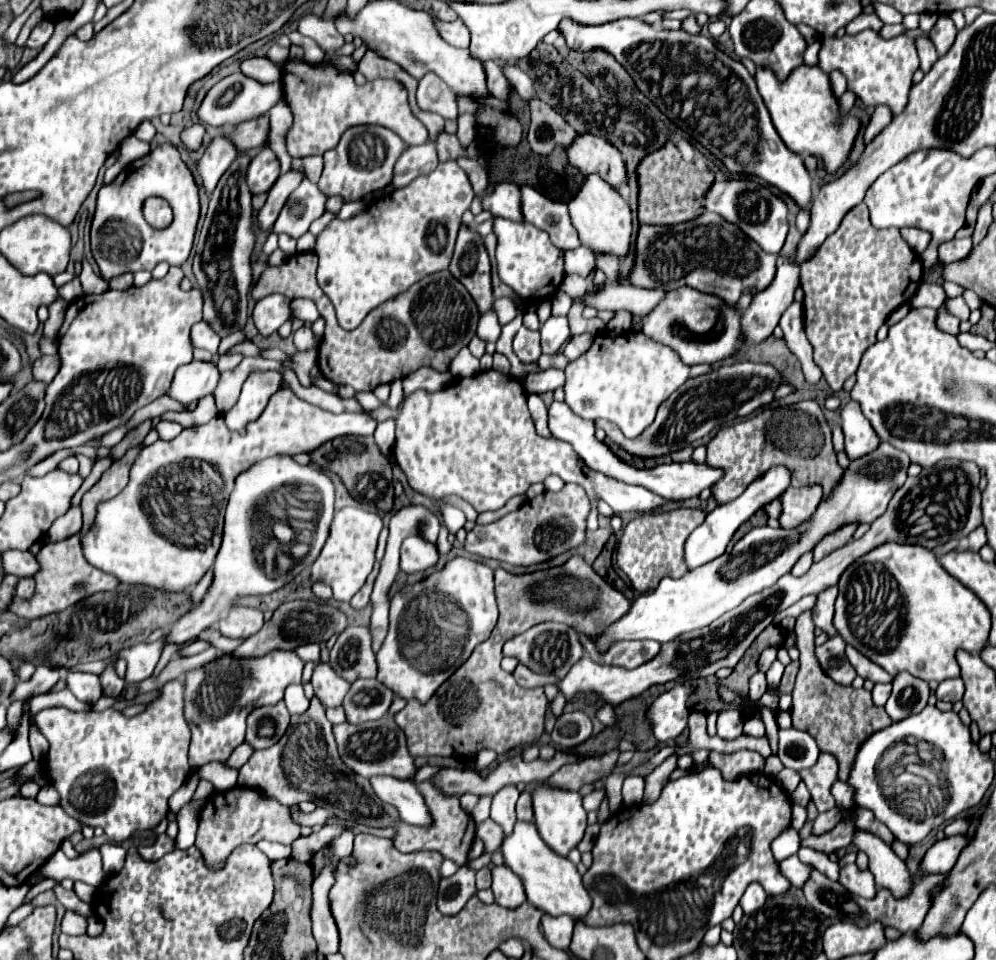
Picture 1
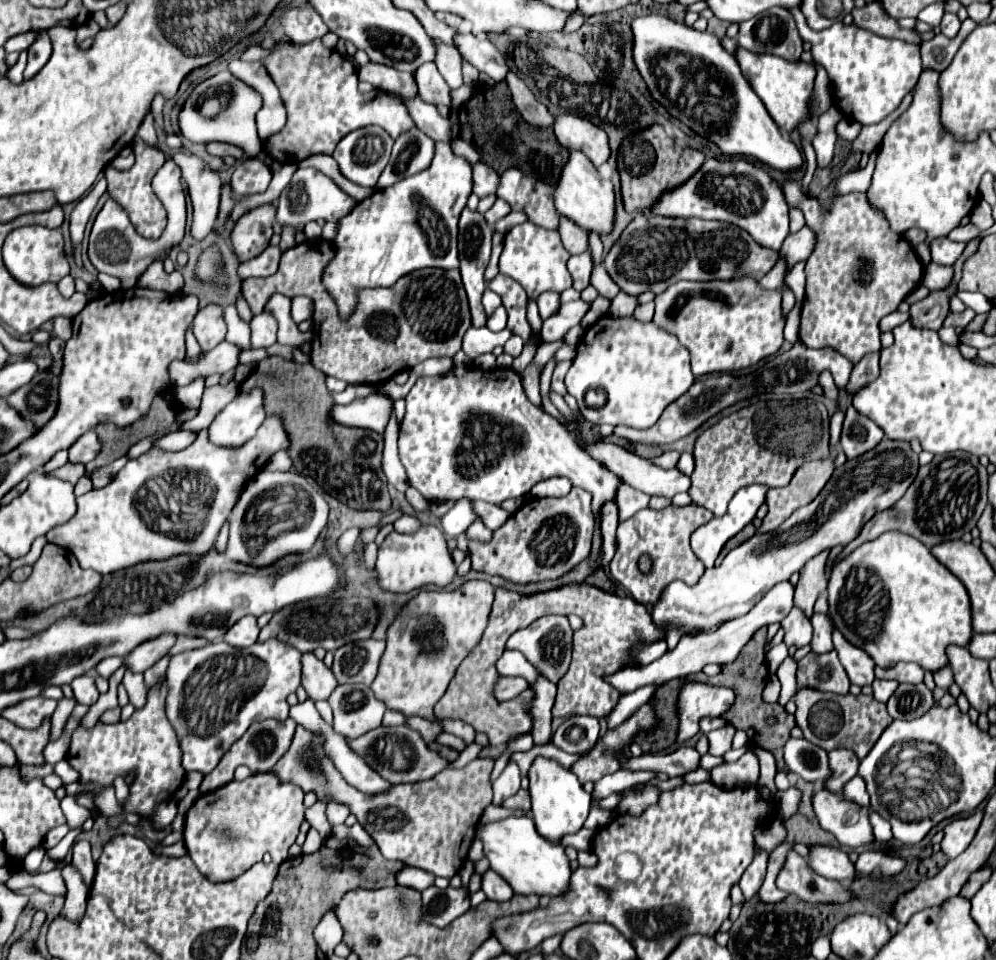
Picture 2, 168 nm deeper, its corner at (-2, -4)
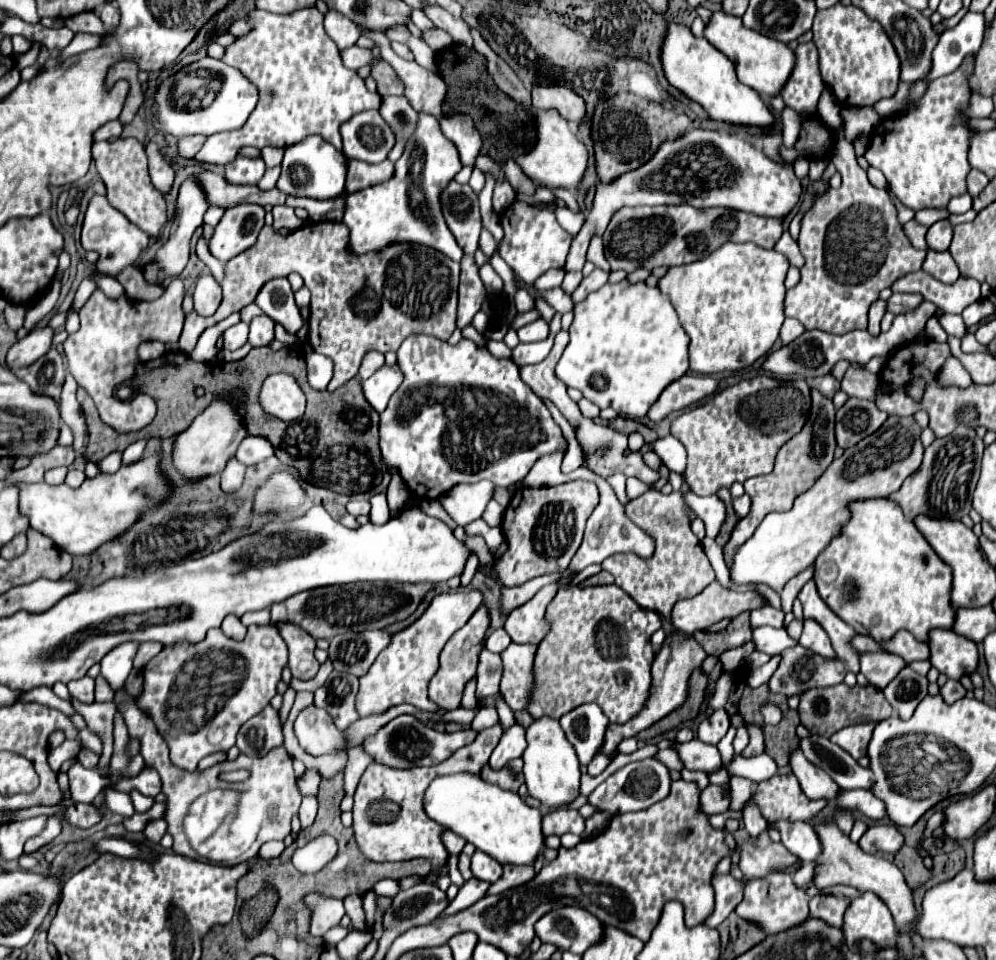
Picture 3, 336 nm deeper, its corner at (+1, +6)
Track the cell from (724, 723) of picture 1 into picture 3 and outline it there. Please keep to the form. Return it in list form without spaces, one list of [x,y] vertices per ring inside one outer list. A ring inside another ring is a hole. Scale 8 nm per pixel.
[[[715,710],[707,718],[703,718],[703,722],[699,724],[697,738],[707,744],[717,744],[727,734],[729,726],[731,726],[729,714],[725,710]]]

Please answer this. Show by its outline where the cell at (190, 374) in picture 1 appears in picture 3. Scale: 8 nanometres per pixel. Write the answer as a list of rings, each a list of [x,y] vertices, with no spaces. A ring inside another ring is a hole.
[[[239,322],[227,328],[223,334],[223,348],[229,348],[229,350],[241,348],[247,342],[247,334],[249,334],[249,326],[245,322]]]

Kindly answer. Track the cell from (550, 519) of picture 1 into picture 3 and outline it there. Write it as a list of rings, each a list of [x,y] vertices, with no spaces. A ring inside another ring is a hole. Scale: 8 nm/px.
[[[575,480],[561,486],[517,488],[501,522],[509,548],[495,564],[499,580],[505,586],[519,586],[535,576],[565,570],[583,540],[587,514],[595,510],[595,502],[599,502],[599,490],[593,482],[585,480]]]

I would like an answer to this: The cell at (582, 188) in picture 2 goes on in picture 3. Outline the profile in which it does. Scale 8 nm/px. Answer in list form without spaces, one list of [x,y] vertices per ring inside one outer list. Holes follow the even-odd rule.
[[[531,106],[529,112],[535,118],[537,142],[527,154],[519,156],[515,162],[521,166],[521,170],[529,178],[533,178],[545,186],[553,186],[553,188],[563,186],[563,188],[575,192],[583,174],[585,174],[585,168],[587,168],[587,156],[589,154],[587,154],[585,146],[577,140],[577,136],[571,132],[567,120],[561,118],[561,114],[557,110],[539,110],[539,108]]]

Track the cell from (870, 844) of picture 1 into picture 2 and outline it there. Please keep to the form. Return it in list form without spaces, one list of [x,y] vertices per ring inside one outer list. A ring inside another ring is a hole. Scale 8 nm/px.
[[[818,790],[814,794],[812,804],[820,826],[832,832],[840,844],[854,850],[862,848],[862,844],[874,844],[868,808],[844,800],[842,794],[824,790]]]

